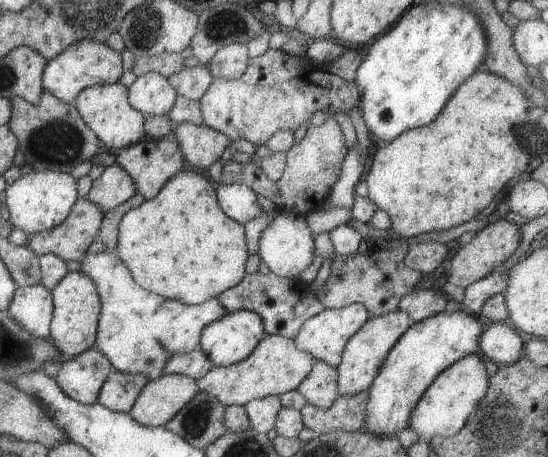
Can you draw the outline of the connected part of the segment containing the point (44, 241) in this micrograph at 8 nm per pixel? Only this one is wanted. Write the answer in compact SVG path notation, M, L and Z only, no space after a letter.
M79 197L71 207L69 214L61 224L51 229L27 234L26 247L29 247L37 256L53 253L65 262L76 260L80 262L86 255L86 250L96 237L100 227L103 211L92 202Z

